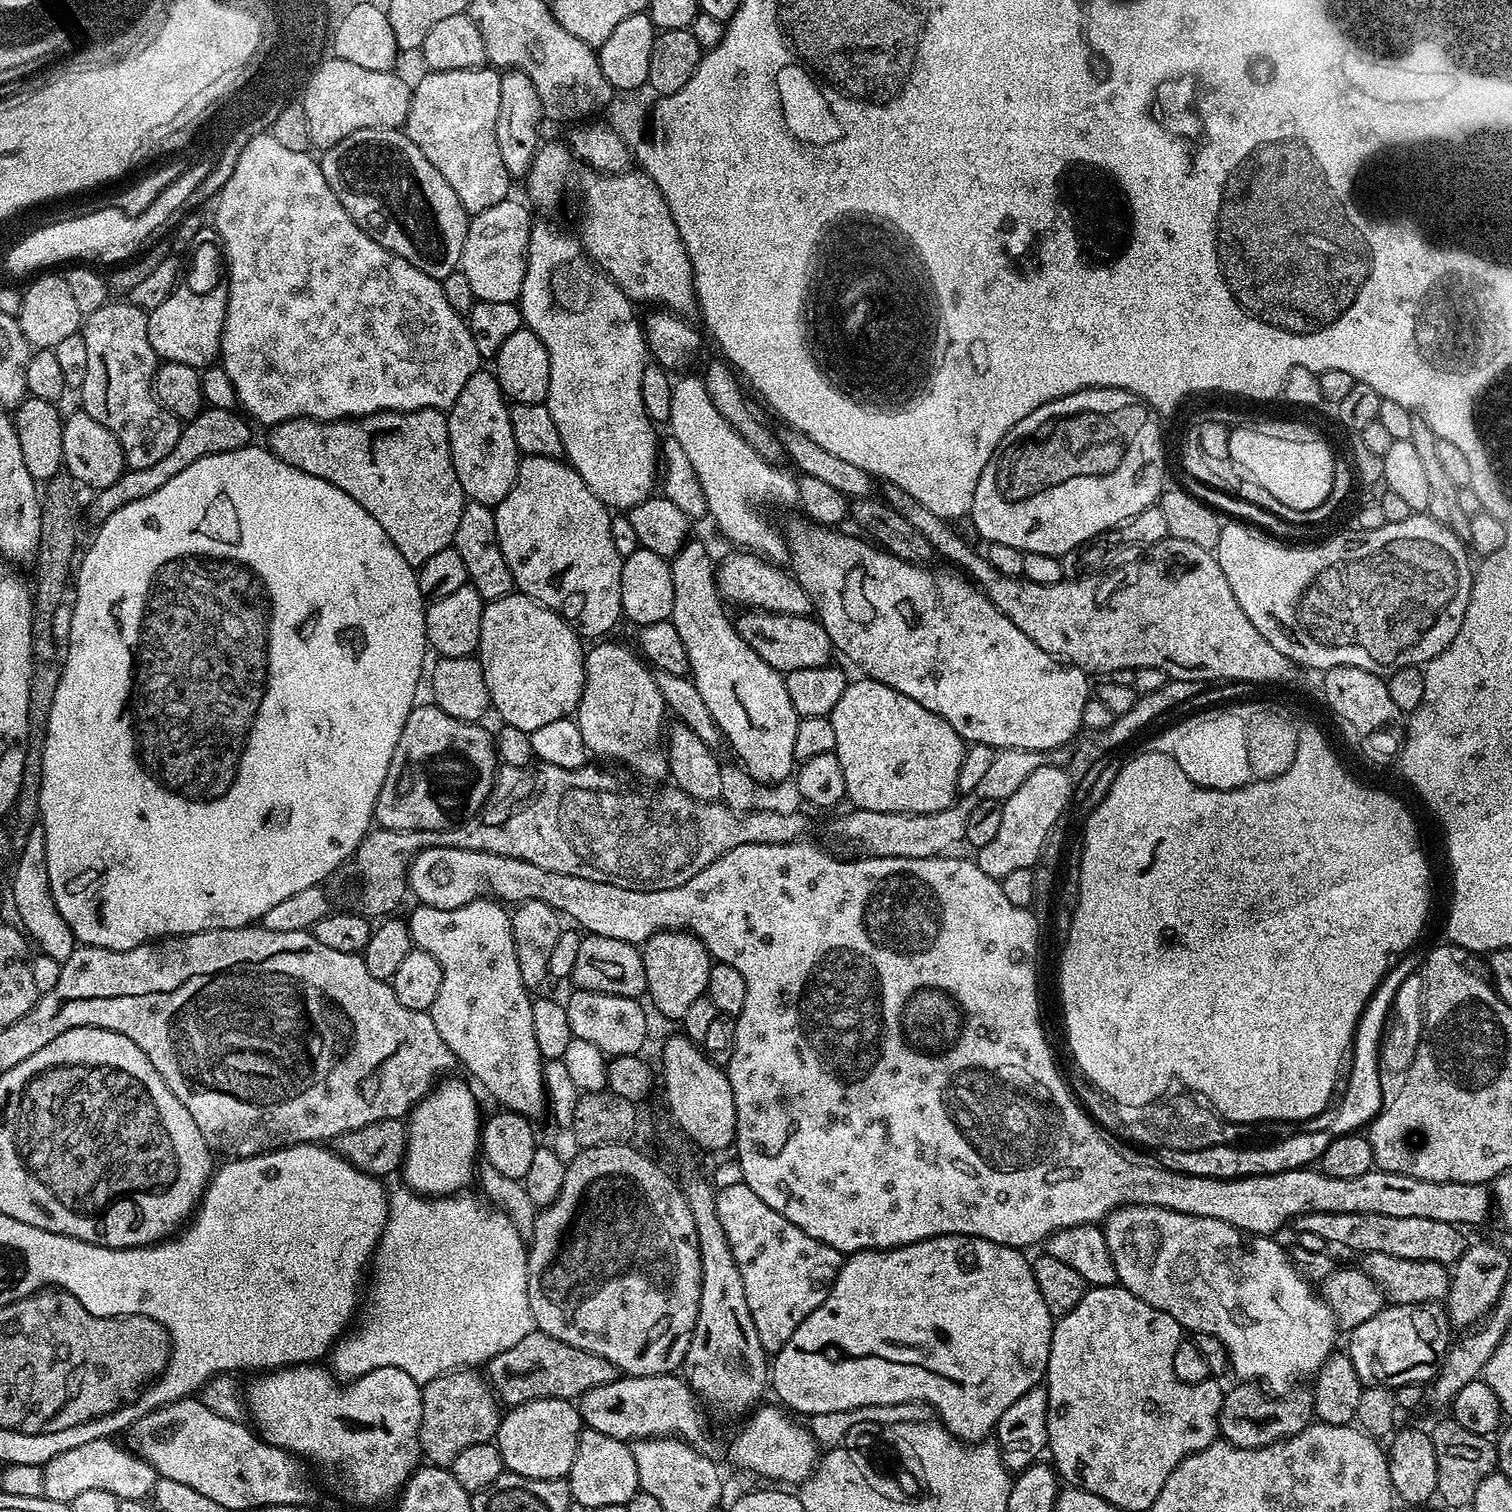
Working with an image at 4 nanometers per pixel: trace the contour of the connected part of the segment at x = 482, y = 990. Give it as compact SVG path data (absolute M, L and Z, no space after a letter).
M492 898L472 900L466 906L454 910L416 906L406 916L406 923L413 945L434 954L434 958L438 958L438 966L442 966L442 987L438 989L438 998L434 998L434 1006L430 1009L431 1024L438 1026L442 1042L450 1046L461 1065L468 1067L469 1074L473 1076L471 1079L477 1085L480 1083L507 1111L529 1118L545 1115L545 1061L538 1050L538 1041L534 1038L533 997L522 982L522 973L518 970L518 950L514 948L509 909Z

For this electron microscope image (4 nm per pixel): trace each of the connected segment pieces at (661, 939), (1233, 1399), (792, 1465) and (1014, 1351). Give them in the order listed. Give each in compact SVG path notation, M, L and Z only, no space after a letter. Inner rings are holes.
M665 930L654 934L642 946L642 955L644 965L646 966L646 993L647 999L652 999L652 1004L668 1020L683 1021L686 1010L690 1010L690 1005L695 1002L699 996L705 995L708 991L708 979L710 970L714 963L711 956L708 955L706 946L693 932L687 930Z
M1252 1382L1237 1385L1237 1388L1229 1387L1225 1391L1220 1411L1220 1436L1228 1443L1239 1448L1268 1448L1313 1423L1312 1393L1307 1387L1300 1386L1283 1394L1269 1394Z
M783 1407L755 1409L743 1421L736 1432L728 1456L736 1464L741 1464L748 1472L756 1476L765 1476L765 1481L781 1480L784 1486L799 1486L812 1475L818 1463L816 1440L808 1428L799 1424L795 1415L789 1414ZM796 1419L796 1420L795 1420ZM793 1484L793 1485L792 1485Z
M935 1236L907 1244L901 1248L875 1248L864 1252L851 1253L841 1263L840 1273L830 1294L790 1334L790 1342L775 1352L770 1360L770 1388L781 1405L793 1413L805 1412L808 1416L828 1416L831 1412L852 1412L855 1408L884 1408L887 1404L929 1404L940 1411L939 1419L948 1433L961 1442L984 1442L993 1435L998 1418L1026 1390L1037 1387L1045 1379L1050 1358L1052 1325L1054 1318L1038 1294L1038 1282L1034 1282L1032 1260L1021 1249L1002 1246L986 1238L973 1236Z

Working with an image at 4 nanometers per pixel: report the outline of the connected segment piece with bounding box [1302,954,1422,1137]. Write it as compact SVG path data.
M1405 954L1393 964L1391 970L1385 974L1380 985L1374 990L1374 994L1366 1002L1364 1012L1360 1015L1360 1021L1356 1027L1356 1035L1352 1041L1350 1049L1352 1069L1348 1072L1348 1085L1344 1088L1344 1097L1341 1098L1340 1105L1338 1105L1338 1100L1338 1103L1331 1110L1325 1110L1303 1121L1303 1131L1322 1130L1323 1132L1329 1132L1333 1137L1346 1136L1371 1124L1372 1119L1380 1112L1383 1106L1382 1086L1379 1085L1381 1037L1384 1035L1384 1024L1387 1022L1388 1013L1395 1000L1398 986L1402 985L1402 982L1405 982L1410 975L1416 974L1422 963L1419 955L1417 957L1412 955Z

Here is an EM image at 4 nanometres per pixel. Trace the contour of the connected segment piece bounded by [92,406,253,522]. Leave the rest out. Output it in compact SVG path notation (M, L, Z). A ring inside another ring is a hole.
M205 407L199 416L181 427L178 442L174 442L174 450L170 450L170 454L166 454L162 462L154 462L154 466L145 468L128 468L120 475L118 482L99 489L95 493L96 501L92 504L92 516L96 522L104 521L107 516L114 514L114 510L122 510L122 506L138 498L146 498L146 494L154 494L154 490L162 490L162 486L166 486L170 478L182 474L182 470L186 470L186 466L191 466L193 462L198 462L198 458L249 447L253 443L253 425L239 411L236 412L231 412L228 408Z

